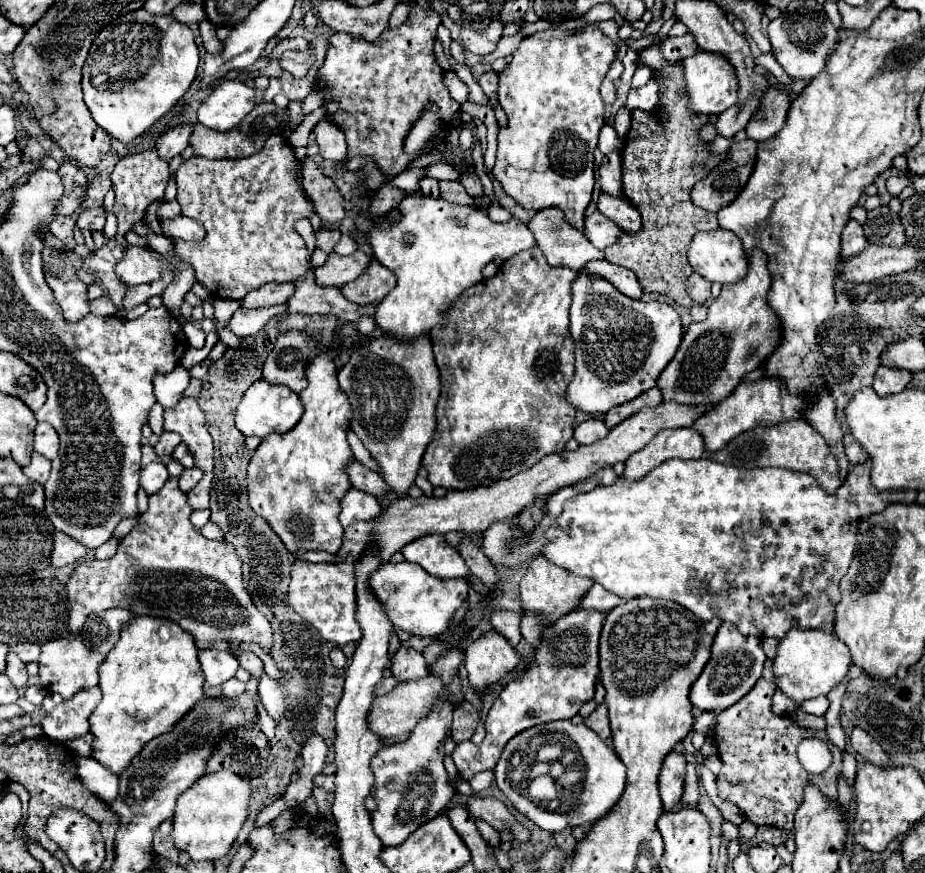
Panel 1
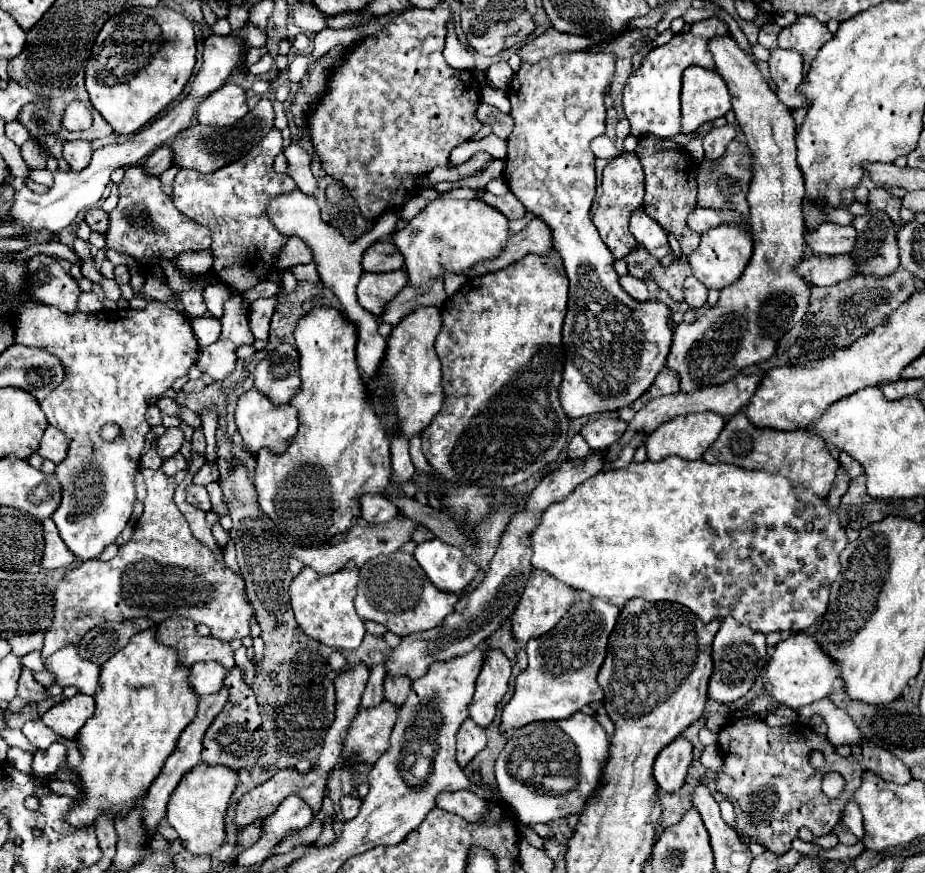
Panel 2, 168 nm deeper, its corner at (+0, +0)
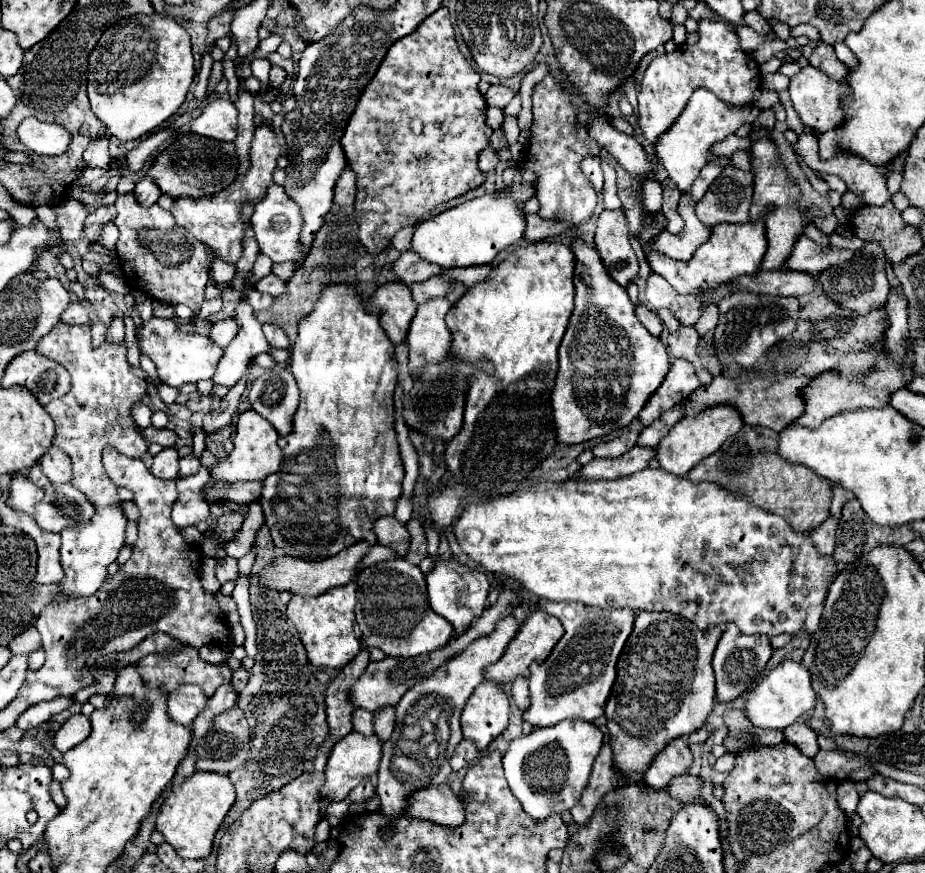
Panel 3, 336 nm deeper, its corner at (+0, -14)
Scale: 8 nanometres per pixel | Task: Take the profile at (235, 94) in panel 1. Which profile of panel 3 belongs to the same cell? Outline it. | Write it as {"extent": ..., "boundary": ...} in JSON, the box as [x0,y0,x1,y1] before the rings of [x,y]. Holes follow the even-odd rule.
{"extent":[192,98,238,142],"boundary":[[[218,98],[208,102],[202,114],[192,120],[192,132],[206,138],[232,142],[236,140],[236,124],[238,124],[236,118],[238,118],[236,106],[230,100]]]}

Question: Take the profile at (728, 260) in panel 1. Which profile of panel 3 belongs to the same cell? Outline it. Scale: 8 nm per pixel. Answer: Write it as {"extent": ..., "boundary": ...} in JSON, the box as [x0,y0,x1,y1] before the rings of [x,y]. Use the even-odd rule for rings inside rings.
{"extent":[636,216,766,304],"boundary":[[[648,216],[648,220],[642,218],[640,228],[636,232],[636,238],[640,240],[640,246],[642,246],[642,252],[646,256],[650,270],[660,274],[664,280],[668,280],[678,294],[698,296],[706,304],[712,304],[710,296],[712,296],[712,292],[716,292],[716,288],[722,288],[724,284],[732,284],[732,280],[736,280],[740,276],[756,274],[760,268],[760,262],[762,262],[762,256],[766,252],[766,234],[764,234],[764,224],[760,224],[760,222],[714,226],[710,240],[706,244],[702,244],[696,250],[696,256],[686,262],[672,260],[660,252],[652,252],[652,240],[656,240],[656,236],[660,232],[662,230],[656,226],[654,216]]]}

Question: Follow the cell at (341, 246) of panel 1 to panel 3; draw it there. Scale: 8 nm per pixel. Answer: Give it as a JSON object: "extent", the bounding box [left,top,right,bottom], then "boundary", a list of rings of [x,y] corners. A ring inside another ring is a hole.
{"extent":[256,274,286,298],"boundary":[[[268,274],[268,276],[264,276],[262,280],[256,282],[256,290],[266,292],[266,294],[270,294],[270,296],[276,298],[276,296],[280,296],[280,294],[286,292],[286,282],[282,282],[280,278],[276,278],[274,274]]]}

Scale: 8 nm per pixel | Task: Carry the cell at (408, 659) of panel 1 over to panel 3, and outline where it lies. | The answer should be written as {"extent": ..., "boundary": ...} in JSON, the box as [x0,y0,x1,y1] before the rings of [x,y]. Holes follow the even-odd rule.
{"extent":[374,706,396,742],"boundary":[[[392,706],[380,708],[374,712],[374,734],[386,742],[394,730],[394,720],[396,720],[396,710]]]}

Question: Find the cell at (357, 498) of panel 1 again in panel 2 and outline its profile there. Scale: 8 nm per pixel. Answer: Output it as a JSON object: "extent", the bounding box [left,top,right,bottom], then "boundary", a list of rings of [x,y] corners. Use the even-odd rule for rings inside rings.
{"extent":[360,494,398,524],"boundary":[[[364,494],[364,498],[360,498],[360,504],[362,504],[362,518],[366,522],[384,524],[398,516],[398,506],[384,494]]]}

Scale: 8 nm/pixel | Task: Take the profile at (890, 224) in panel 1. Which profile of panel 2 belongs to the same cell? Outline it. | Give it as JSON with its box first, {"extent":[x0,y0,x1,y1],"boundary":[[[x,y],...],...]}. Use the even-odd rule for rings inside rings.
{"extent":[850,212,900,278],"boundary":[[[868,212],[852,220],[856,246],[850,252],[858,274],[886,278],[900,266],[896,250],[896,226],[884,212]]]}

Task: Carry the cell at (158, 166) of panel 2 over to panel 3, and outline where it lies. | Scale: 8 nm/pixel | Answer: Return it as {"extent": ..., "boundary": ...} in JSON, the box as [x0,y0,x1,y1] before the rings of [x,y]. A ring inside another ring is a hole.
{"extent":[134,176,162,206],"boundary":[[[142,176],[134,188],[134,194],[142,206],[152,206],[158,202],[162,192],[160,192],[160,188],[156,188],[156,182],[150,176]]]}

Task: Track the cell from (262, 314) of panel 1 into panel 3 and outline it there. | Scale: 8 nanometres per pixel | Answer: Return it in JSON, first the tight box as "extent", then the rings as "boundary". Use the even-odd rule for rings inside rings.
{"extent":[262,324,290,348],"boundary":[[[262,324],[262,332],[264,332],[270,346],[276,346],[276,348],[288,348],[290,346],[288,336],[276,324]]]}

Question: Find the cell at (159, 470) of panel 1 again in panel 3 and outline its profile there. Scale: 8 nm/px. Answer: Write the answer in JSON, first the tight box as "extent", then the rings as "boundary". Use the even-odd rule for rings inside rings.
{"extent":[178,456,200,478],"boundary":[[[186,456],[180,460],[180,476],[178,478],[186,478],[186,476],[192,476],[196,474],[200,468],[200,462],[196,456]]]}

